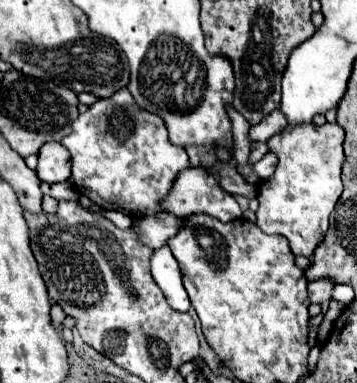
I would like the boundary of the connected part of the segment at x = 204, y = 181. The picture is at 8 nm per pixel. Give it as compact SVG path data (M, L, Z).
M187 168L183 172L179 172L177 180L171 186L169 196L165 196L165 200L161 200L161 210L169 212L173 216L185 218L189 214L209 214L221 222L231 222L241 218L241 208L235 202L235 198L229 192L221 192L221 186L217 184L217 180L205 170L205 168Z

